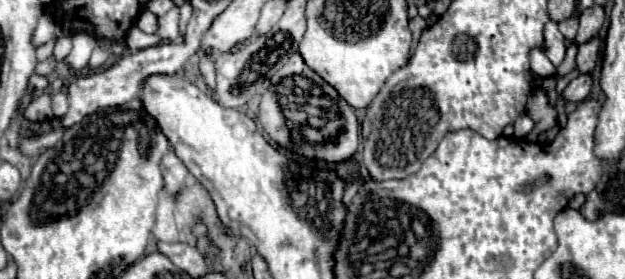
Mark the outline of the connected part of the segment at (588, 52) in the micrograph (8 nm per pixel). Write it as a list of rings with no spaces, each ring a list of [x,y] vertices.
[[[592,38],[590,42],[584,42],[578,46],[578,70],[582,74],[588,74],[592,72],[594,66],[596,66],[596,60],[598,60],[598,48],[600,48],[600,40],[598,38]]]

